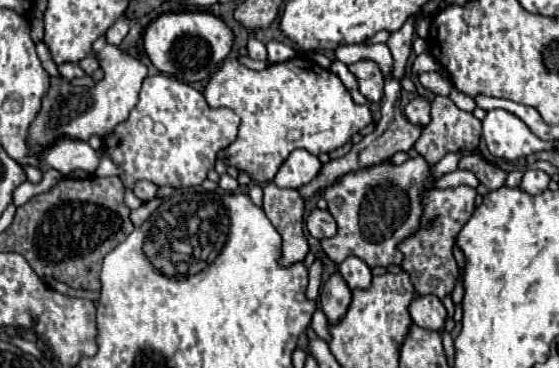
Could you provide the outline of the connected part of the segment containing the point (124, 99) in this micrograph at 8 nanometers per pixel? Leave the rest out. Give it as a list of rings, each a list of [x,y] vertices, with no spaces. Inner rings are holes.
[[[98,38],[94,42],[94,52],[100,62],[100,68],[104,70],[104,78],[96,82],[92,88],[62,88],[62,78],[50,78],[50,90],[42,98],[42,110],[30,124],[28,134],[30,154],[40,154],[62,134],[78,140],[88,140],[92,134],[104,138],[112,132],[116,124],[124,122],[130,110],[136,106],[142,80],[148,74],[146,64],[130,56],[126,50],[110,46],[104,38]]]

